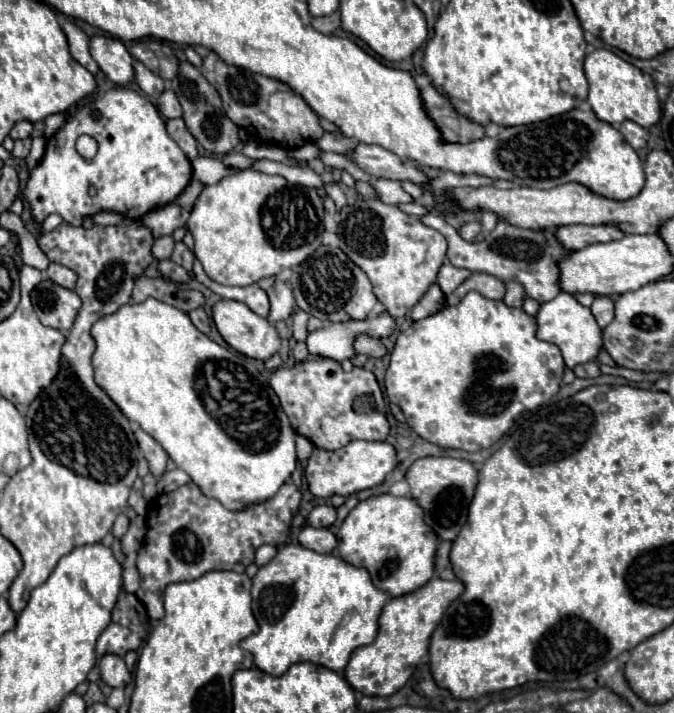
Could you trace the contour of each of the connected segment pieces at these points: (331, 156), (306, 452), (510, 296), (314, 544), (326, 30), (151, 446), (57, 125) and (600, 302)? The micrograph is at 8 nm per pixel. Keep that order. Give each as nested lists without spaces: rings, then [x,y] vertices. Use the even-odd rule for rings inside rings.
[[[323,151],[320,159],[328,168],[346,170],[353,176],[355,180],[362,180],[371,183],[370,176],[359,169],[354,163],[346,159],[346,157],[342,154]]]
[[[298,436],[296,438],[296,454],[298,454],[298,460],[306,460],[310,454],[312,454],[312,442],[304,436]]]
[[[508,282],[506,284],[506,296],[504,296],[504,302],[508,304],[508,306],[522,306],[522,302],[524,302],[524,298],[526,298],[526,292],[524,292],[524,288],[518,284],[518,282]]]
[[[312,526],[302,528],[302,532],[298,534],[298,542],[304,548],[320,552],[320,554],[332,552],[336,548],[336,544],[338,544],[336,536],[328,528],[312,528]]]
[[[334,12],[330,16],[322,16],[322,18],[312,18],[312,26],[322,32],[322,34],[332,34],[338,26],[340,26],[340,14]]]
[[[136,428],[134,432],[136,432],[136,440],[138,440],[138,444],[140,444],[140,450],[142,450],[144,458],[148,460],[150,472],[154,474],[156,480],[160,480],[162,474],[164,474],[164,470],[166,470],[168,454],[166,454],[166,452],[162,450],[162,446],[160,446],[160,444],[150,436],[150,434],[146,434],[144,430]]]
[[[52,114],[44,120],[46,130],[44,130],[44,138],[50,138],[52,134],[56,134],[64,124],[66,124],[66,116],[64,114]]]
[[[598,296],[590,306],[590,310],[596,316],[600,328],[606,328],[614,320],[614,300],[608,296]]]

